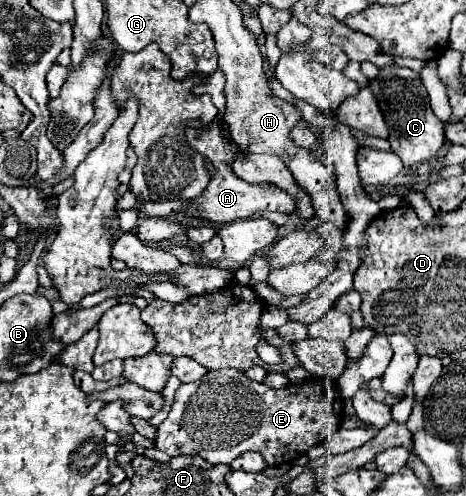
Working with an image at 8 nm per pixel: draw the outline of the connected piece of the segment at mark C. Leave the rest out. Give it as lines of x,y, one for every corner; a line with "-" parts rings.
394,64
394,66
380,68
380,74
372,78
368,86
376,96
384,120
390,128
390,138
388,138
390,148
396,156
400,156
402,164
410,168
414,164
434,158
444,144
444,134
442,134
444,124
434,116
430,108
430,98
420,80
420,74
410,68
400,68

